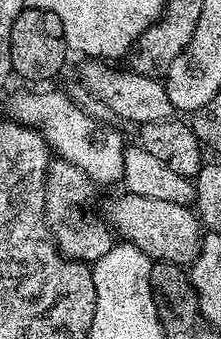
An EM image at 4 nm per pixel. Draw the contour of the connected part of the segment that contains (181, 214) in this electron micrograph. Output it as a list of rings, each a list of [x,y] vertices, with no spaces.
[[[122,193],[110,207],[108,222],[119,240],[139,247],[152,261],[189,265],[202,248],[204,228],[197,214],[180,203]]]

